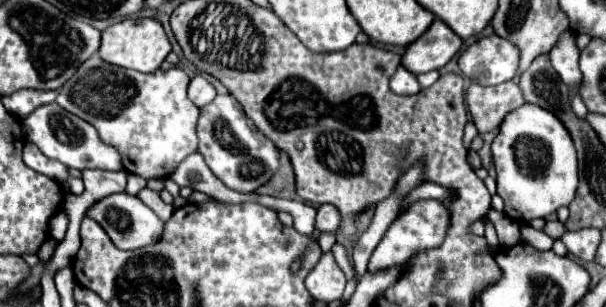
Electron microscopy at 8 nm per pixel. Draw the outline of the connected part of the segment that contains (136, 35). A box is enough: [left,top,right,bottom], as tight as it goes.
[100,18,172,72]

